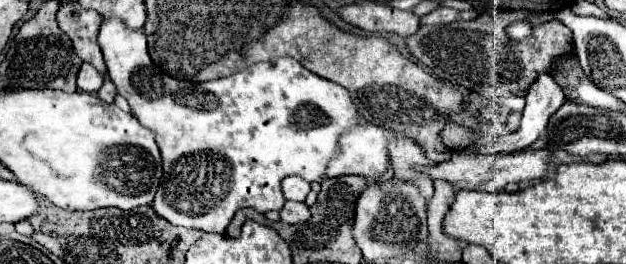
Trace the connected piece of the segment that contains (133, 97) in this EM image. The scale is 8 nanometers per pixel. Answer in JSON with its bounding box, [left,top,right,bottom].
[97,18,365,234]

